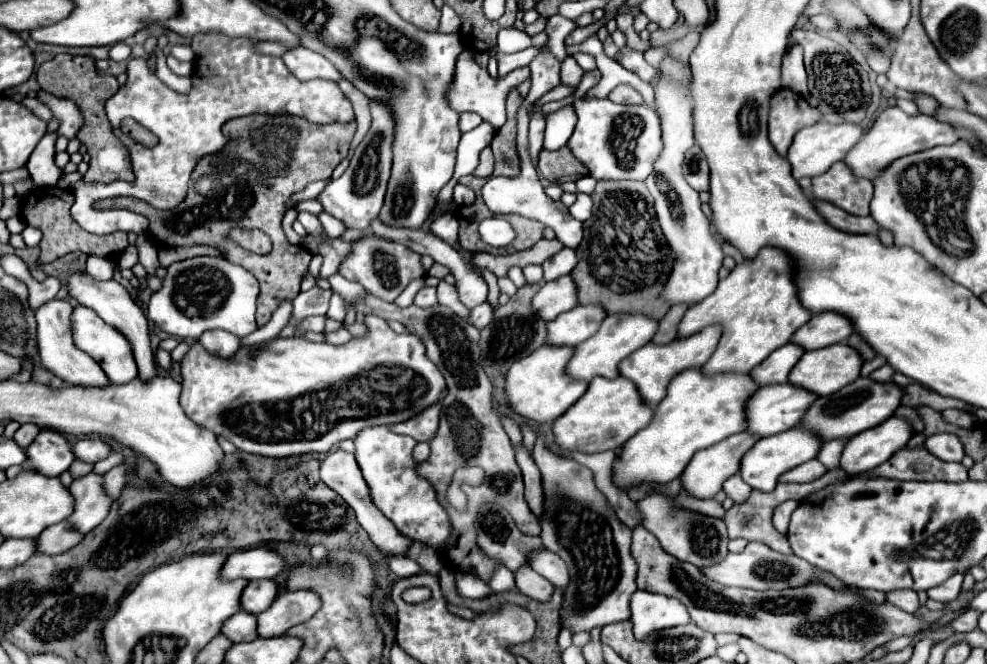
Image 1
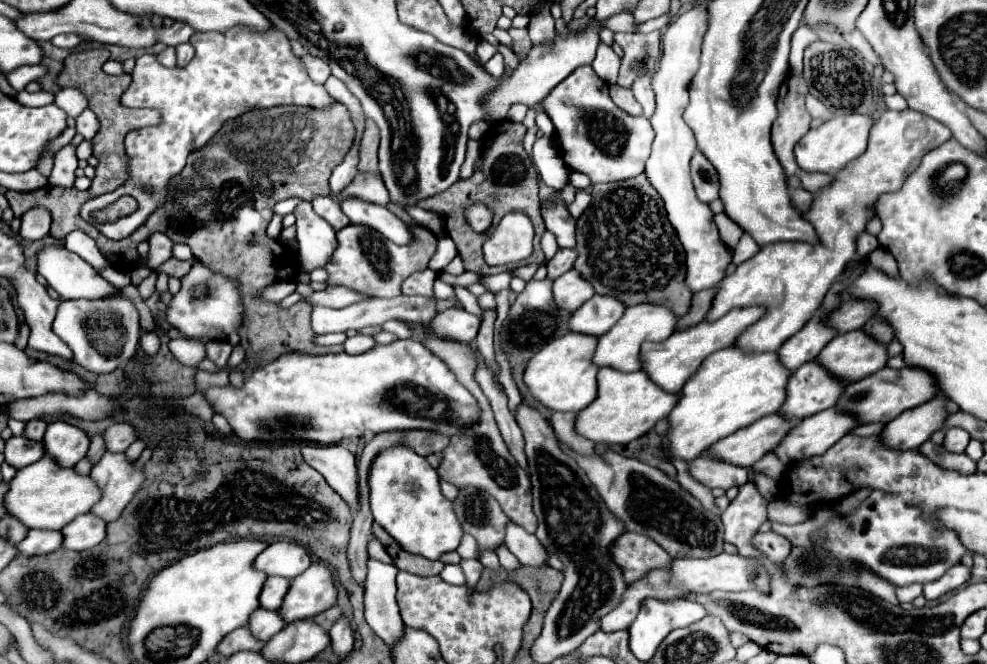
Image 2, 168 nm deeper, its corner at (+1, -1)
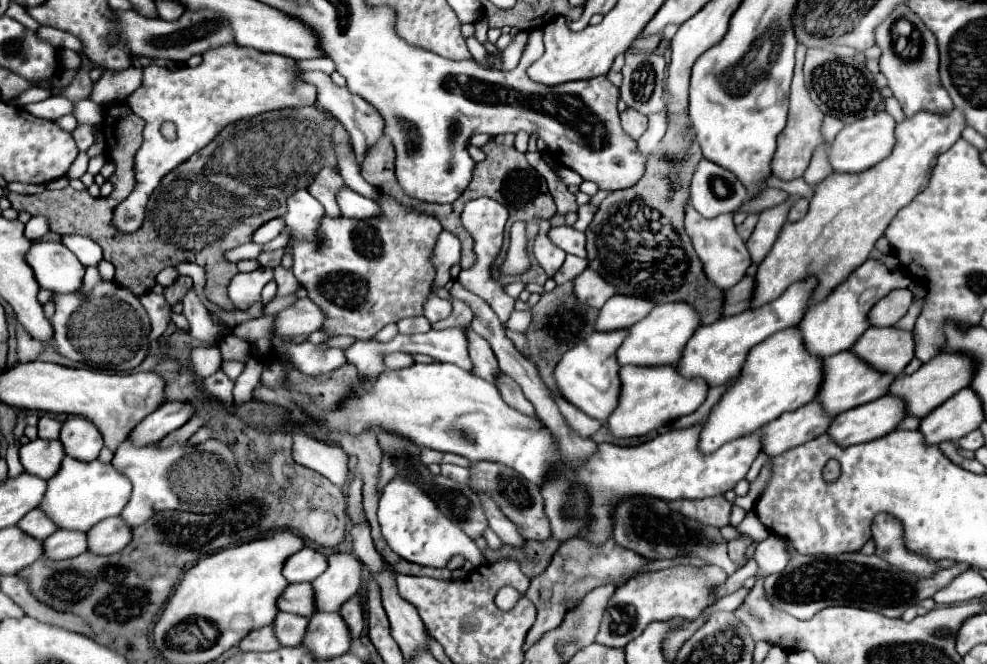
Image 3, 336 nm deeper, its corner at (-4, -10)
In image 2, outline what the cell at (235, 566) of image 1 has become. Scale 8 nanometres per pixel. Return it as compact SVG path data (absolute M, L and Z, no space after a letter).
M274 542L262 554L258 554L254 566L268 576L296 578L312 564L312 556L300 544L292 542Z

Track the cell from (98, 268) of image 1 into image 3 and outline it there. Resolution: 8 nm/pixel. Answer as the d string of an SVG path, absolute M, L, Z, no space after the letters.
M65 235L63 237L63 243L65 243L65 247L69 249L69 251L73 251L75 255L77 255L77 259L85 265L85 267L89 267L89 265L99 265L99 261L103 259L103 253L101 253L101 247L95 243L95 241L91 241L91 239L87 239L87 237L81 237L81 235Z

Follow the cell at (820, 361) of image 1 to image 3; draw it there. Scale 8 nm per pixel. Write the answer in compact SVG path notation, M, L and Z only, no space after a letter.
M869 327L855 341L851 353L869 363L875 371L901 375L905 365L913 359L913 333L893 327Z

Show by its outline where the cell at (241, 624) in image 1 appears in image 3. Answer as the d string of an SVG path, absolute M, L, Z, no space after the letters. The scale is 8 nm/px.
M279 613L273 621L273 631L283 647L297 647L303 641L309 619L293 613Z

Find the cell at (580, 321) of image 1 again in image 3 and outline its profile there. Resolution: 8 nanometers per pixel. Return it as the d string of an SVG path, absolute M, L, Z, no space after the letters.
M613 295L601 307L597 321L595 321L595 331L609 333L617 329L629 329L629 325L635 325L637 321L641 321L653 307L655 303L649 299Z

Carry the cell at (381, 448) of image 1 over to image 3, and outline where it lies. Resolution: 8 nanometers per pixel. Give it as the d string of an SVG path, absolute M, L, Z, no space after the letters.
M393 477L385 485L383 495L379 499L379 525L389 547L399 557L411 563L427 567L445 567L447 561L455 555L463 555L475 567L485 563L485 557L481 557L481 551L477 549L475 541L467 537L459 525L453 525L453 521L449 521L449 517L445 517L437 509L437 505L433 505L429 493L425 493L419 485L405 477Z

